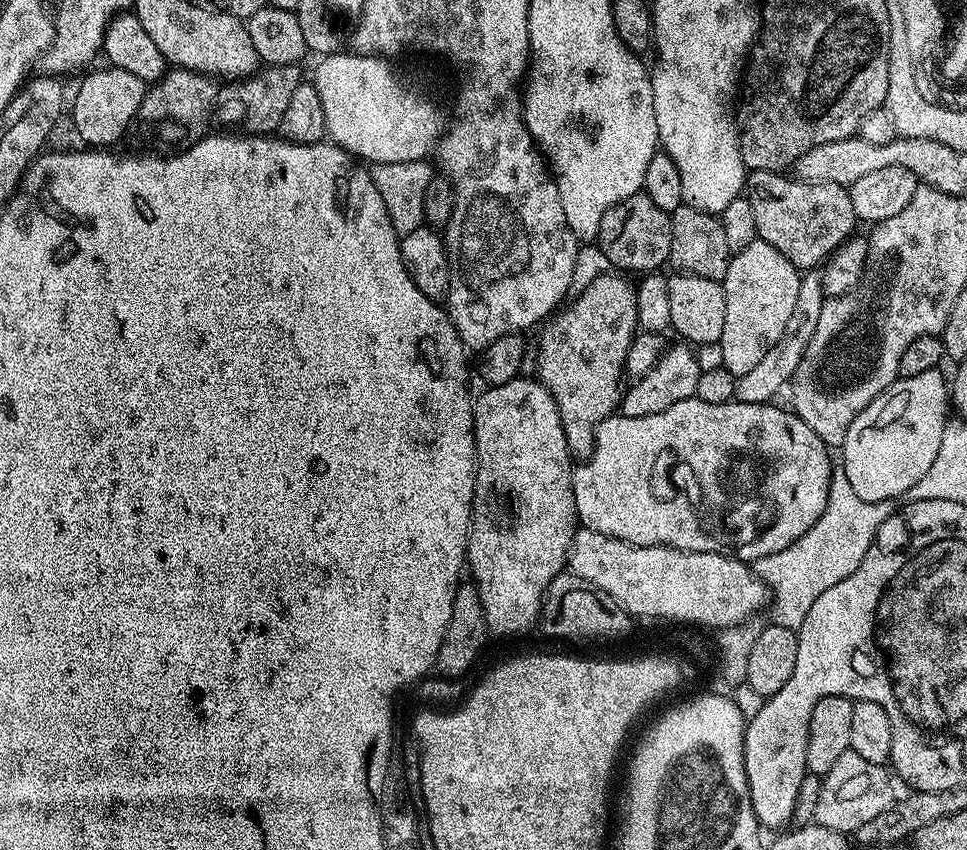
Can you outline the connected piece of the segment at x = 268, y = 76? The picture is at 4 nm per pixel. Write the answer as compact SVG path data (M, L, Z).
M264 66L255 74L221 83L212 103L211 119L216 119L224 130L259 133L263 124L268 124L271 120L272 123L277 121L284 112L292 97L292 89L302 80L298 69L296 66Z

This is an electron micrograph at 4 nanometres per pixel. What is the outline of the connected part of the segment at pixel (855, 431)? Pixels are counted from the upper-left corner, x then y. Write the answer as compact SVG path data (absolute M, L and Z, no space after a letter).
M931 368L924 374L900 376L870 406L866 406L850 422L842 445L844 464L842 470L854 486L854 494L866 502L895 501L903 492L911 493L918 481L930 470L942 446L944 426L950 419L950 384L940 368Z

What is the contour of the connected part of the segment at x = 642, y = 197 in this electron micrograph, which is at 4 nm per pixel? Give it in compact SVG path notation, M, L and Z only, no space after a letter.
M641 190L622 198L605 210L596 231L595 243L604 252L605 261L609 265L617 264L620 267L617 269L636 272L635 274L654 272L663 269L663 264L669 263L671 221L671 215L658 210L654 201Z

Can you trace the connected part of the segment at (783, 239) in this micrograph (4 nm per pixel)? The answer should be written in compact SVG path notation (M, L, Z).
M752 170L746 176L746 195L750 206L754 206L757 237L774 246L778 254L801 270L821 265L837 246L857 231L852 193L842 184L810 184L780 172Z

